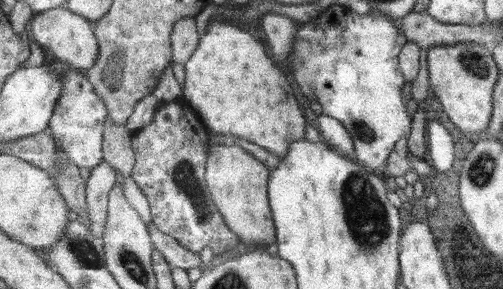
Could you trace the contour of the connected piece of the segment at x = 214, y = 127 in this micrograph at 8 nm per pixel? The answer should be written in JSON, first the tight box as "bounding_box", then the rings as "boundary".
{"bounding_box":[184,21,305,157],"boundary":[[[214,21],[200,36],[197,49],[187,59],[186,81],[184,84],[184,101],[195,110],[199,120],[212,133],[235,134],[265,148],[275,156],[285,157],[289,145],[295,140],[305,138],[305,118],[299,108],[293,88],[283,70],[273,64],[263,40],[255,40],[251,34],[242,31],[235,25],[225,25]]]}

